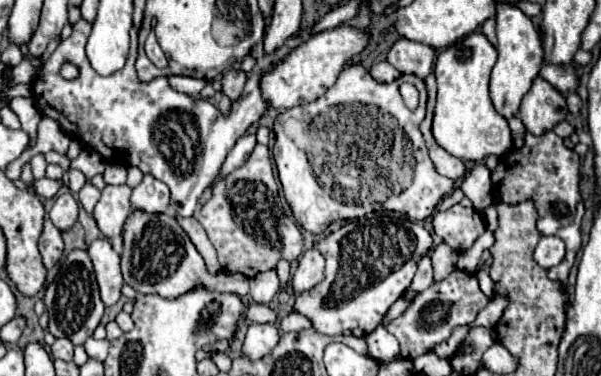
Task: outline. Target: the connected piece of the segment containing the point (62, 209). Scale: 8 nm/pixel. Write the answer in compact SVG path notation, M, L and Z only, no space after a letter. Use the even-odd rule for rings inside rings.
M71 193L59 195L55 205L53 205L53 209L49 211L49 217L51 217L53 225L59 231L71 229L77 223L77 217L79 217L79 205L77 205L75 197Z

